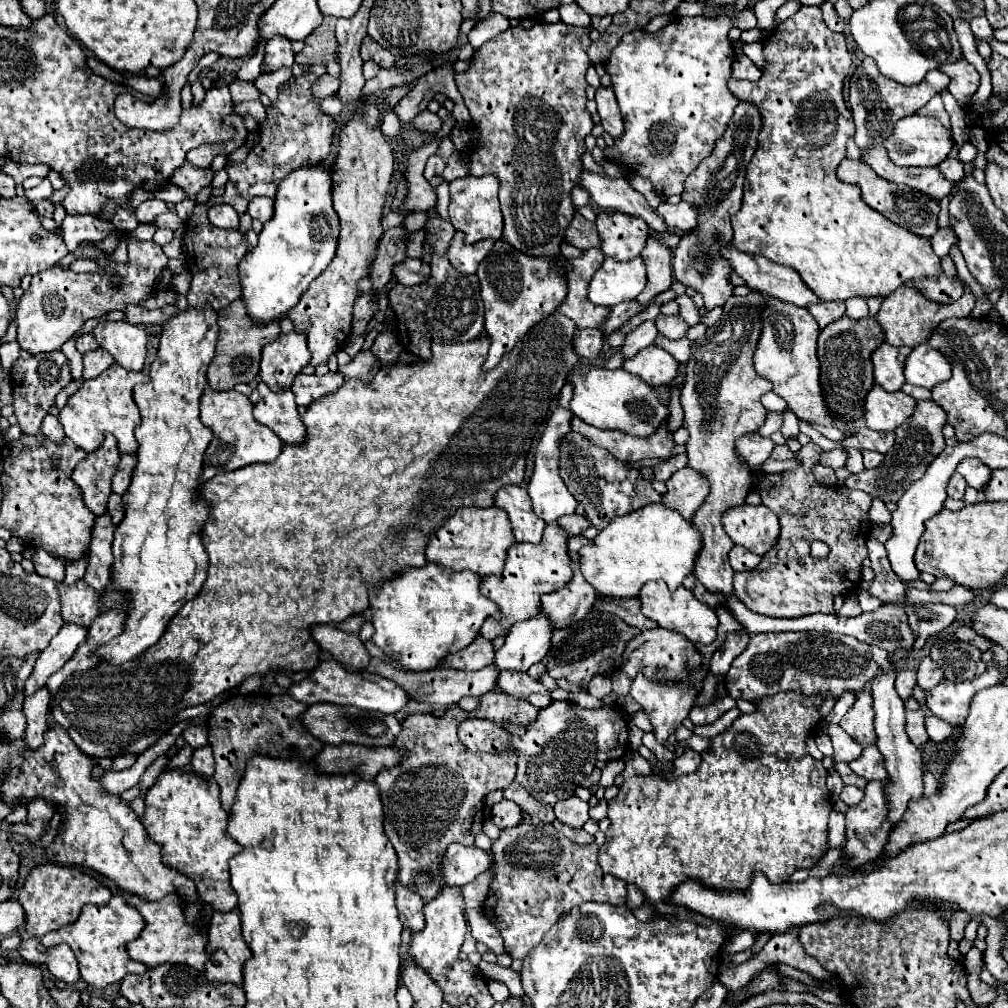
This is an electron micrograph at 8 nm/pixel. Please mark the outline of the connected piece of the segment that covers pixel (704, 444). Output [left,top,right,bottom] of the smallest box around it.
[681,291,771,597]

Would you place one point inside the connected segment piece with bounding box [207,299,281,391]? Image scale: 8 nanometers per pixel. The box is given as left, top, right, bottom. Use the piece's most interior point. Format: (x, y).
(240, 340)

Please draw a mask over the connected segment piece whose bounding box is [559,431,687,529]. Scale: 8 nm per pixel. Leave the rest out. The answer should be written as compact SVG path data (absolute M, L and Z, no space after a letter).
M569 431L559 443L559 473L571 495L585 507L585 517L597 529L605 529L609 521L617 515L627 515L645 507L647 503L659 503L663 497L651 487L651 481L667 481L677 469L687 465L687 455L681 453L669 461L653 465L653 477L643 477L641 469L629 463L617 461L607 449L597 447L585 435Z

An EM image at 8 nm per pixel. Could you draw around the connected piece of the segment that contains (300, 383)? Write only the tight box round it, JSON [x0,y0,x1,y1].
[291,371,343,405]

